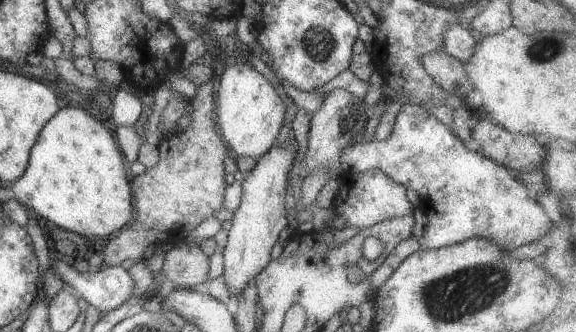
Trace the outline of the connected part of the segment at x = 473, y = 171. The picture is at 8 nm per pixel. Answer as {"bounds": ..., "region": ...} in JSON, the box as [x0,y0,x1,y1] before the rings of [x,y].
{"bounds":[340,106,550,250],"region":[[[402,106],[396,117],[392,134],[385,140],[355,143],[347,146],[341,154],[340,171],[363,173],[367,170],[381,170],[393,181],[415,190],[420,195],[420,209],[427,218],[425,233],[418,238],[419,250],[436,250],[443,246],[463,243],[473,236],[492,239],[495,243],[513,250],[521,245],[539,243],[550,228],[550,217],[543,206],[529,196],[526,183],[515,173],[492,159],[473,151],[440,122],[425,107]]]}

